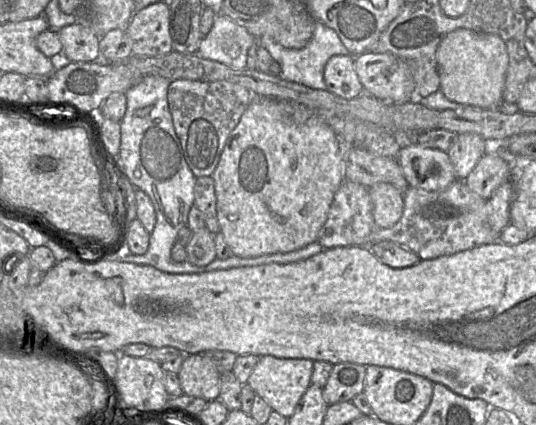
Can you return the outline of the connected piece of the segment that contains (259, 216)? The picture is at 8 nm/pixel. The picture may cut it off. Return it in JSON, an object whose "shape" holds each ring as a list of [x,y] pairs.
{"shape":[[[254,97],[230,133],[220,161],[212,175],[216,194],[217,219],[233,255],[253,258],[287,253],[317,242],[334,195],[344,182],[345,143],[318,117],[304,125],[284,121],[279,100]]]}

